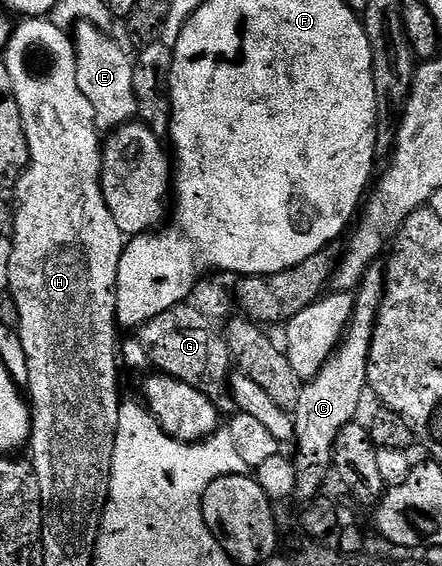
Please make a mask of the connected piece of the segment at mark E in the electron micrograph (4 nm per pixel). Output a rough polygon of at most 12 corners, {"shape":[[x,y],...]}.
{"shape":[[97,26],[73,28],[77,86],[95,127],[136,119],[132,57]]}

